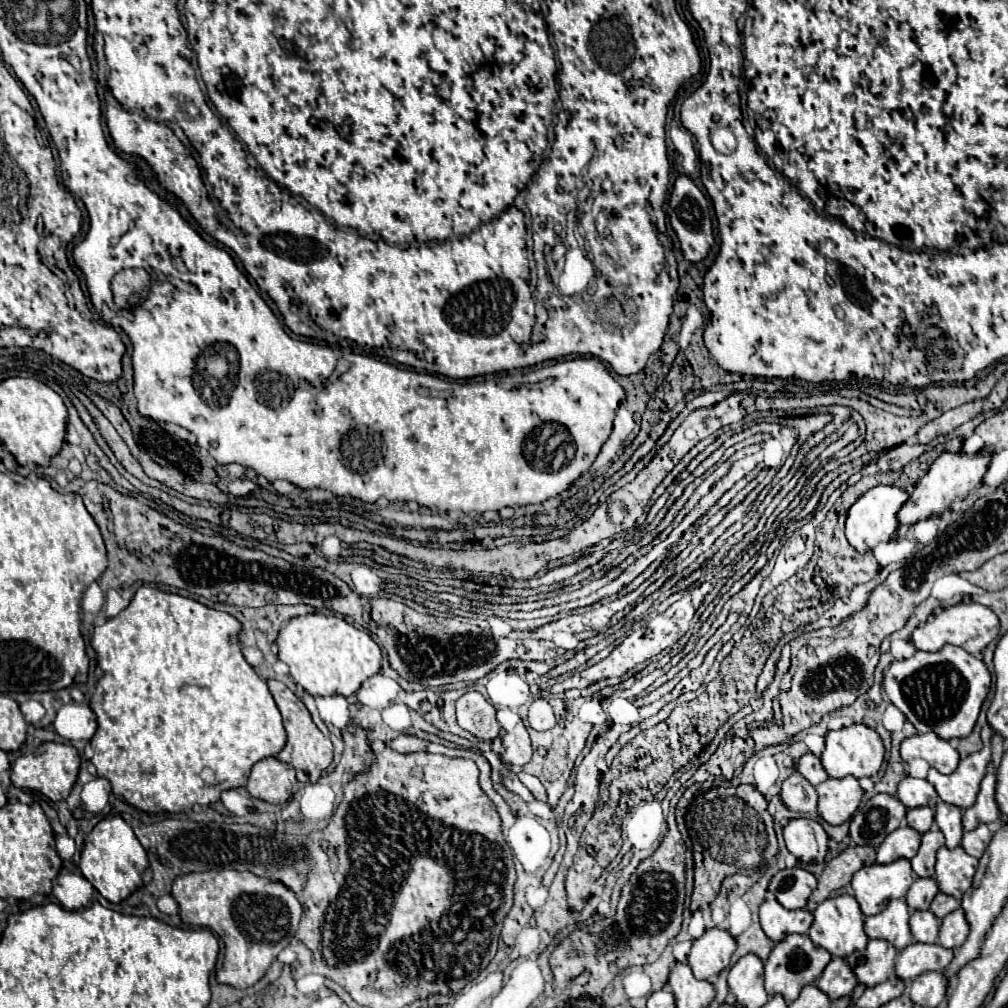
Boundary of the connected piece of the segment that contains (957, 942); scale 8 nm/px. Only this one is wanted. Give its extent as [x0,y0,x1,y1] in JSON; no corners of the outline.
[938,907,970,949]

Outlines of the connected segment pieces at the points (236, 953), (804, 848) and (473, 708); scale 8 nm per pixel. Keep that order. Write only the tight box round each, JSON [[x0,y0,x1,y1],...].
[[172,869,302,989],[784,819,828,863],[456,691,500,739]]

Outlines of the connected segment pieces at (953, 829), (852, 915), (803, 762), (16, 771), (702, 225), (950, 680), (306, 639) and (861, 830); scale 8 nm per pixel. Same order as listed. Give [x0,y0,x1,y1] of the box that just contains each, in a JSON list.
[[934,803,964,847],[808,895,868,957],[796,753,828,785],[10,743,80,801],[670,175,714,261],[884,645,990,739],[278,612,382,697],[850,793,906,847]]

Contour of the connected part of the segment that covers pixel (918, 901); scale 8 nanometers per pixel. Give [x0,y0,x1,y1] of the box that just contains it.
[906,877,940,911]

